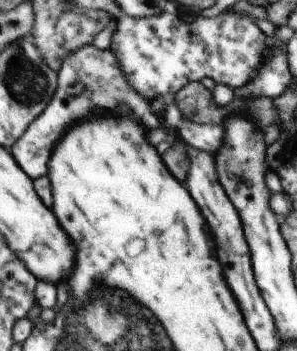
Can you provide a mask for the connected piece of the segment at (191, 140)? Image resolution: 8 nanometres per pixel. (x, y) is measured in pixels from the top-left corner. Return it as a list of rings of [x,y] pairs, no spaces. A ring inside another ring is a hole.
[[[182,118],[176,128],[176,136],[190,148],[196,148],[198,152],[206,152],[206,154],[214,156],[218,152],[218,148],[222,146],[224,128],[222,128],[222,124],[220,126],[202,126],[202,124],[194,124],[194,122]]]

